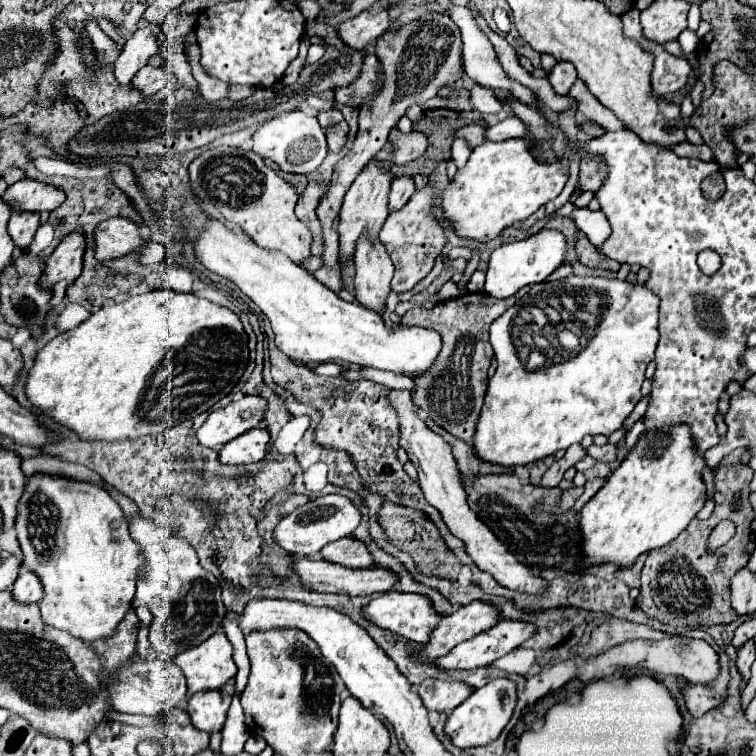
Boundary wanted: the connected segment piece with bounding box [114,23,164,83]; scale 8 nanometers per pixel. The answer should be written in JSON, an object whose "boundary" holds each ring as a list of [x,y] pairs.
{"boundary":[[[146,23],[132,35],[114,63],[114,75],[120,83],[130,83],[136,71],[144,67],[154,53],[158,53],[162,33],[160,23]]]}

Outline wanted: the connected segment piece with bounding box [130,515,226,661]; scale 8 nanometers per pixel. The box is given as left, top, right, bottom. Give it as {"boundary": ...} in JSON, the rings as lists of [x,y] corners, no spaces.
{"boundary":[[[138,515],[130,523],[130,535],[138,541],[144,557],[136,603],[148,605],[154,615],[150,625],[150,645],[158,651],[160,659],[174,661],[178,653],[200,645],[222,625],[226,611],[220,597],[220,583],[198,563],[192,545],[170,535],[164,527]]]}

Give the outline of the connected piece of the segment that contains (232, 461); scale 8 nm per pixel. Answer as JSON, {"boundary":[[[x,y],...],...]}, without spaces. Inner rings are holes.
{"boundary":[[[264,427],[250,429],[220,449],[220,461],[226,465],[248,465],[264,459],[270,433]]]}

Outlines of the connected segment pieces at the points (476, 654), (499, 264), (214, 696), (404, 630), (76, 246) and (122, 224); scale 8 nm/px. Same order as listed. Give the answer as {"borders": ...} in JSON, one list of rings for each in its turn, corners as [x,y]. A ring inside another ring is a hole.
{"borders":[[[[504,619],[492,629],[456,645],[436,663],[444,669],[476,669],[494,663],[534,635],[534,623],[522,619]]],[[[540,229],[536,235],[530,235],[524,241],[502,245],[490,255],[486,273],[486,293],[504,299],[514,295],[524,285],[542,283],[552,271],[556,271],[562,265],[566,257],[566,245],[566,237],[556,229]]],[[[210,689],[202,693],[194,693],[188,701],[188,715],[196,729],[214,733],[220,731],[228,719],[228,707],[232,703],[232,695],[224,689]]],[[[388,591],[388,593],[372,599],[364,607],[364,615],[378,627],[390,629],[416,643],[426,643],[430,639],[430,629],[434,629],[434,625],[438,625],[438,621],[442,621],[442,617],[444,617],[440,611],[434,609],[434,603],[426,595],[398,593],[398,591]]],[[[78,231],[68,233],[60,245],[54,249],[52,257],[46,261],[46,271],[42,275],[42,285],[54,287],[58,281],[72,283],[82,271],[82,257],[86,251],[86,239]]],[[[114,217],[102,221],[96,229],[96,259],[112,261],[142,249],[142,245],[148,245],[148,239],[144,239],[140,231],[142,225],[132,219]]]]}

